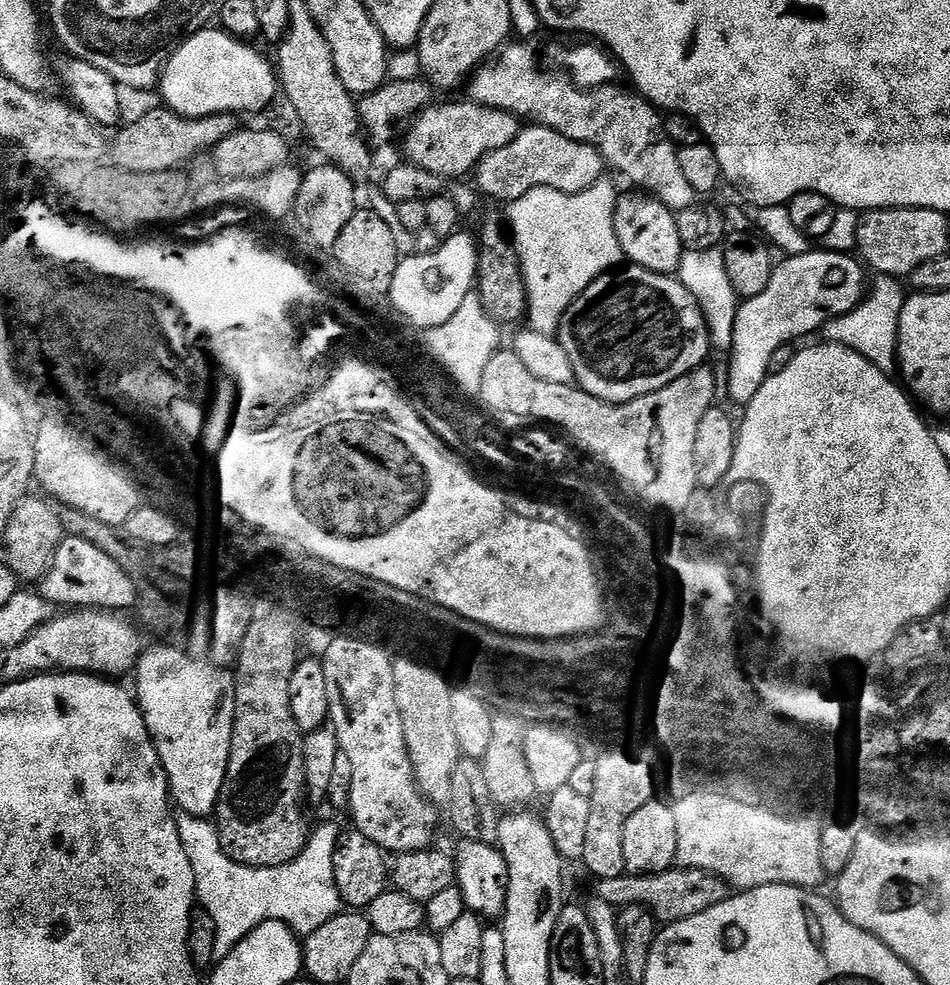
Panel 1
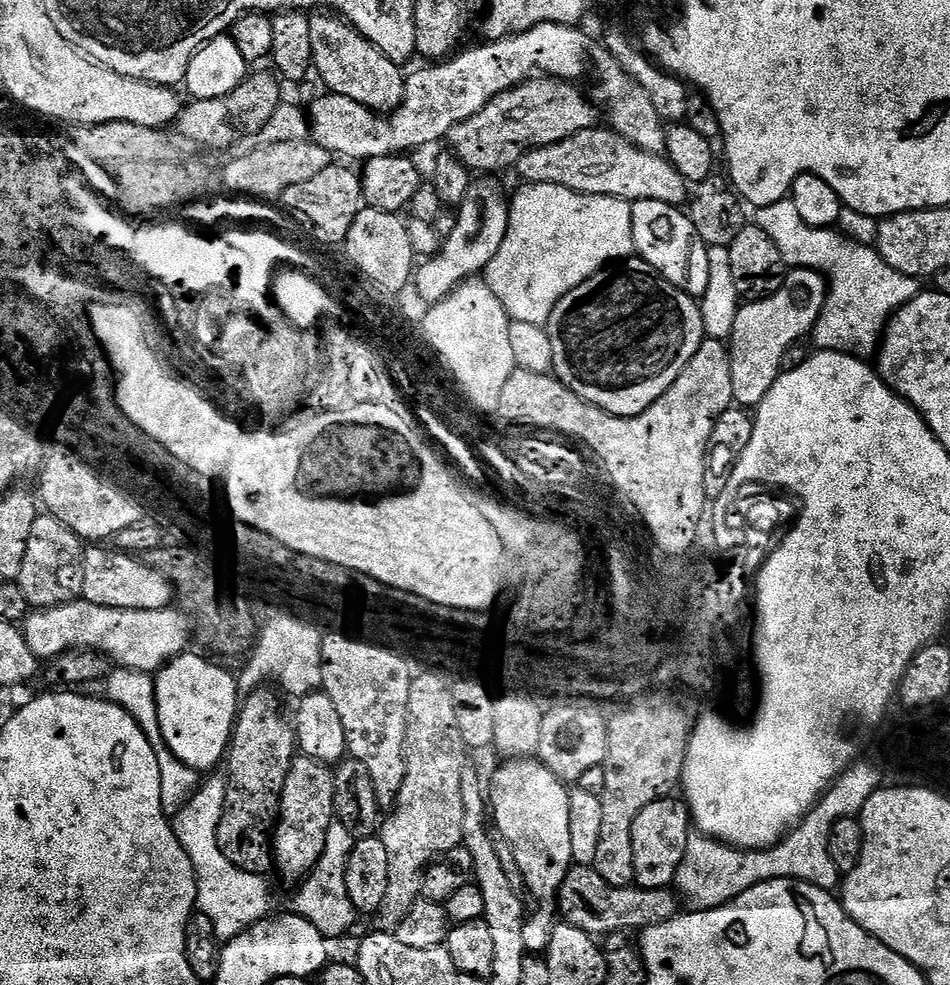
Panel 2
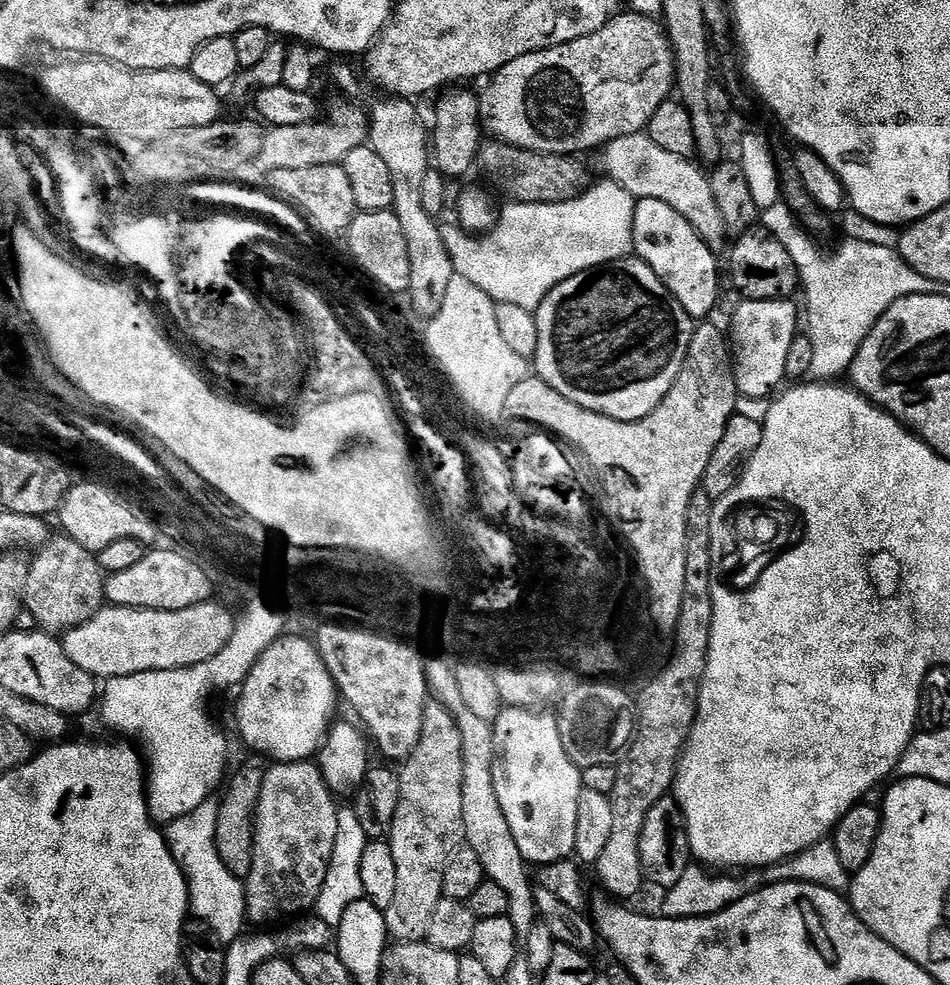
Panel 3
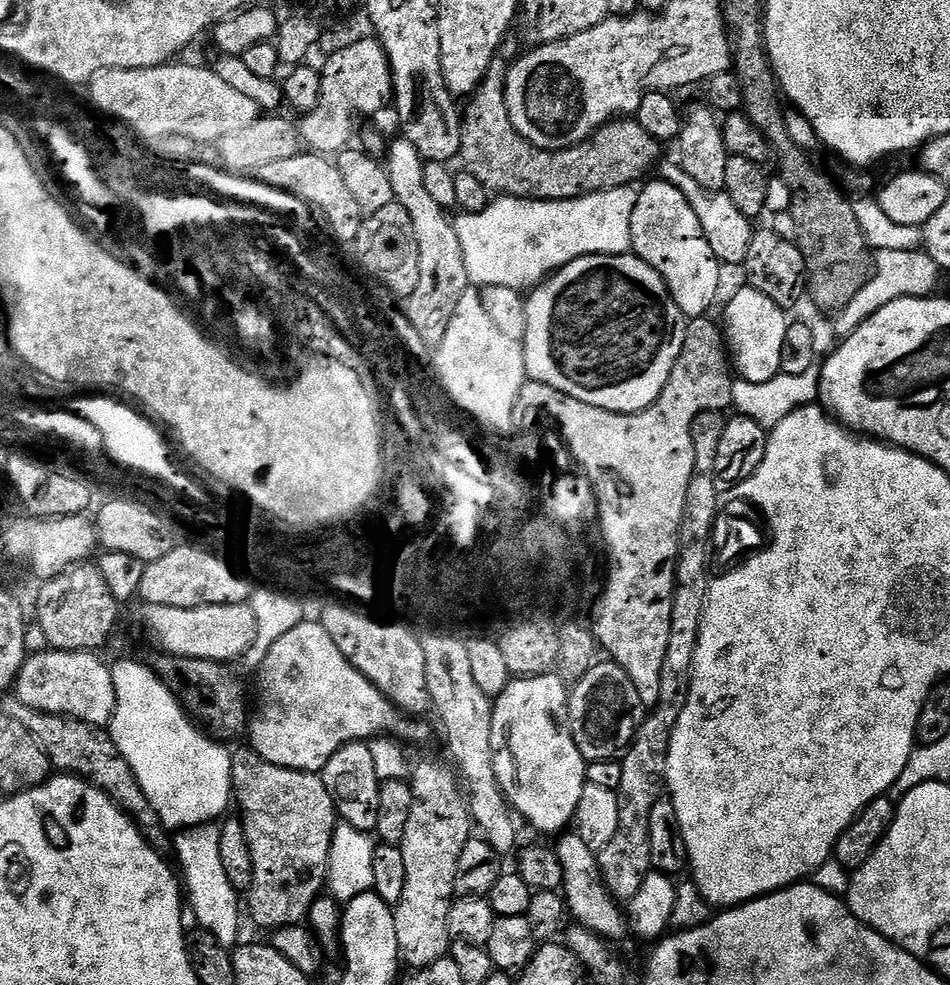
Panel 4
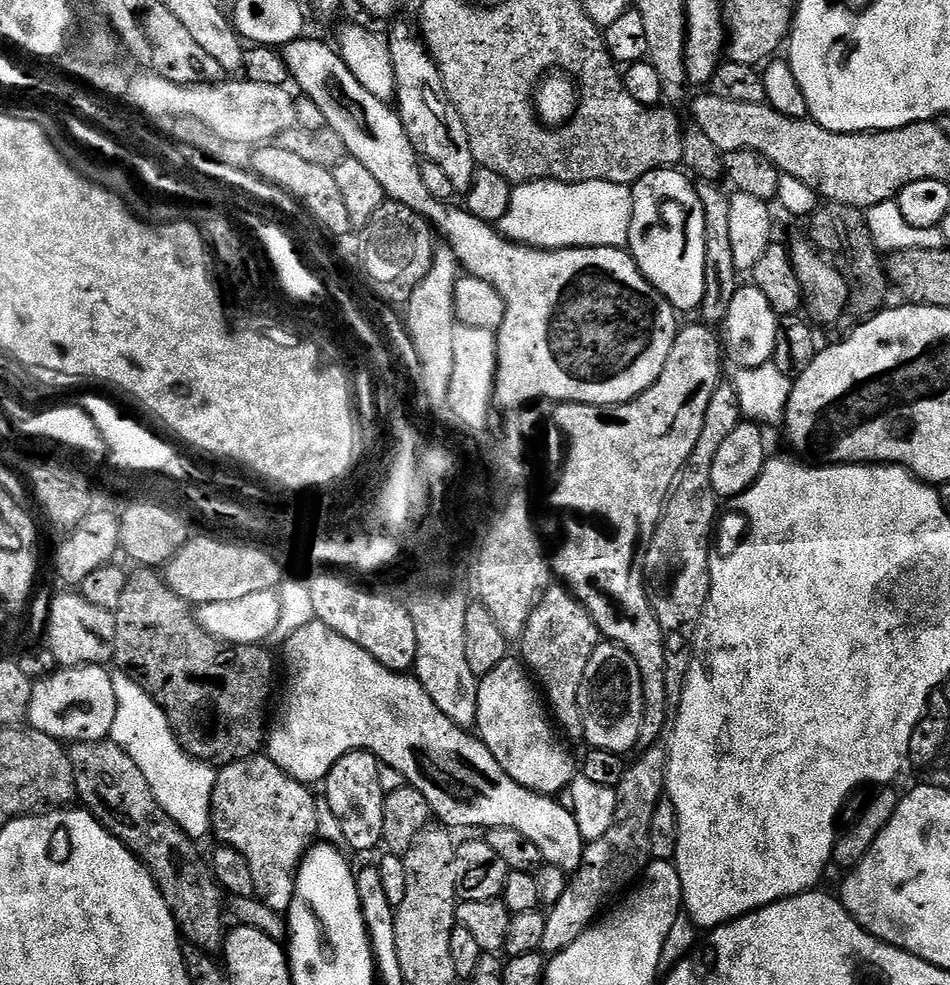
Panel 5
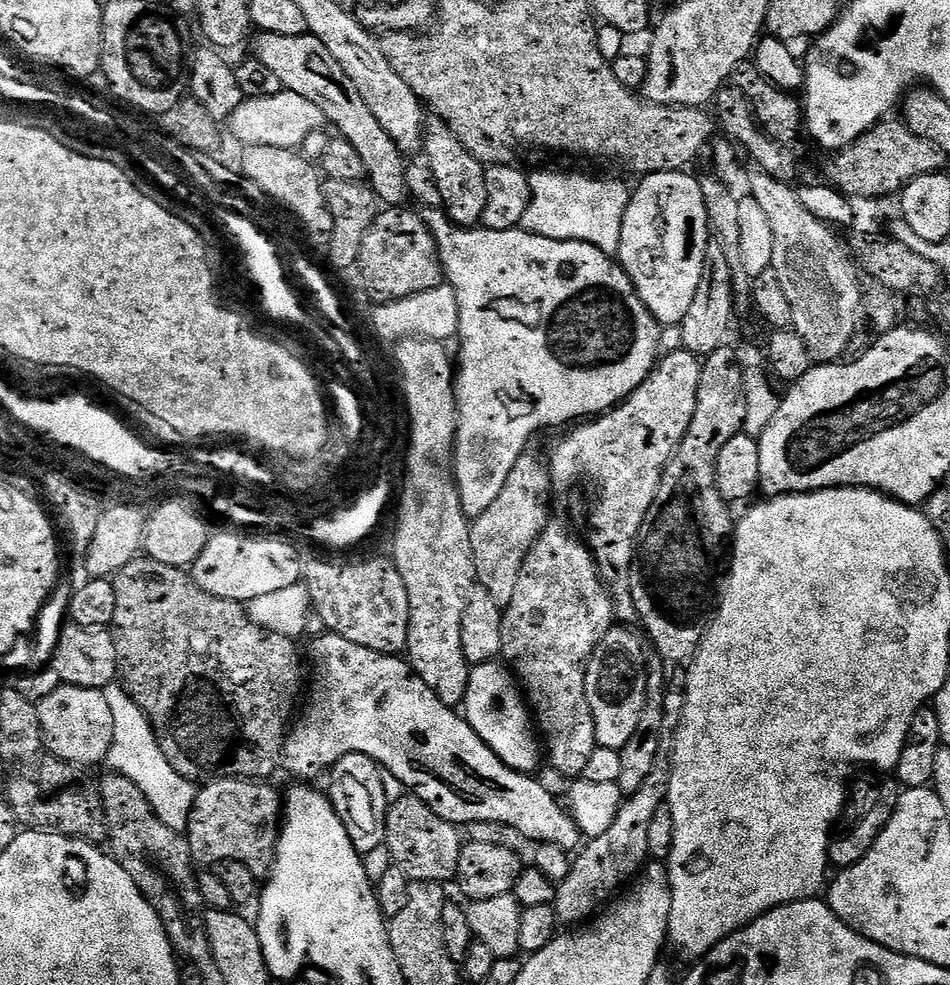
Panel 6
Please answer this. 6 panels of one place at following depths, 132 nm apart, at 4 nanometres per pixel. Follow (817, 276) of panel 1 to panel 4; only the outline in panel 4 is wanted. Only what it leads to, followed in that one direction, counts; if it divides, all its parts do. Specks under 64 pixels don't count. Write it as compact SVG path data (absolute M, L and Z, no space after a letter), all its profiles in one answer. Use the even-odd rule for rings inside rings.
M744 286L728 302L722 331L735 375L748 382L766 382L779 375L781 350L788 325L783 310L751 286Z

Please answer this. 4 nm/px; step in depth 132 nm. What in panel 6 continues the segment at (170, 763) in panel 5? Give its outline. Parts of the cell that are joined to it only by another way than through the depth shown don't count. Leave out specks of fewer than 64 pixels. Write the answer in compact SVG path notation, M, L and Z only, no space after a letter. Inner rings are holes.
M110 683L102 691L114 714L114 742L108 752L107 767L130 778L138 786L138 790L146 794L154 814L158 814L158 818L162 818L162 822L166 822L170 830L187 833L190 814L196 801L197 785L178 774L174 766L170 766L166 754L156 740L152 723L119 683Z

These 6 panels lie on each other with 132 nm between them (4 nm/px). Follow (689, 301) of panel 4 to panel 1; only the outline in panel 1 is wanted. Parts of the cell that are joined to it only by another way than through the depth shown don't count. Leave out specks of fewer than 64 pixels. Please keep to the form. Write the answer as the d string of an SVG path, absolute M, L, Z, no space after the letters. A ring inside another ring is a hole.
M621 195L616 201L615 230L625 257L637 268L665 274L675 273L686 249L674 212L651 195L638 195L640 196Z

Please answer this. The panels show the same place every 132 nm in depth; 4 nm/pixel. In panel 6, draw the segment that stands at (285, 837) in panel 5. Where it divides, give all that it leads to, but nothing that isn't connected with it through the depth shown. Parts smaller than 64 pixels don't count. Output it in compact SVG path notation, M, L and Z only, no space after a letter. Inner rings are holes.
M222 776L218 780L207 781L197 791L186 833L192 859L197 865L215 866L224 860L233 860L242 862L242 866L250 866L250 870L254 870L254 874L261 878L271 873L282 827L282 796L276 793L274 785L268 783L272 782L263 779L244 780L241 776Z

